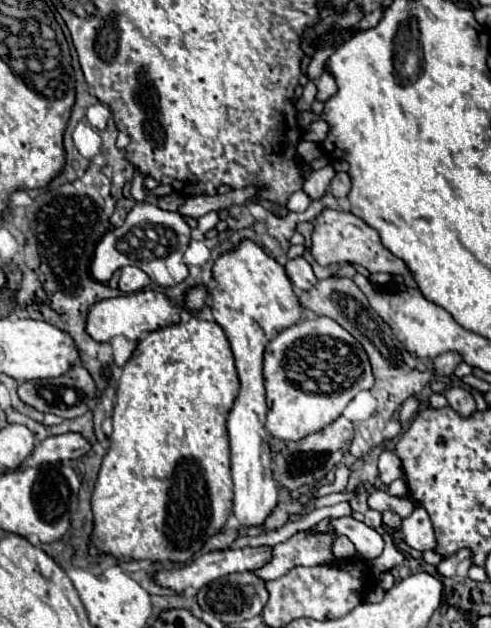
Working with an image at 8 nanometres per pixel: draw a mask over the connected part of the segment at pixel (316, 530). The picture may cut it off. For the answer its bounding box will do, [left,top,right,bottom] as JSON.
[308,516,384,562]

